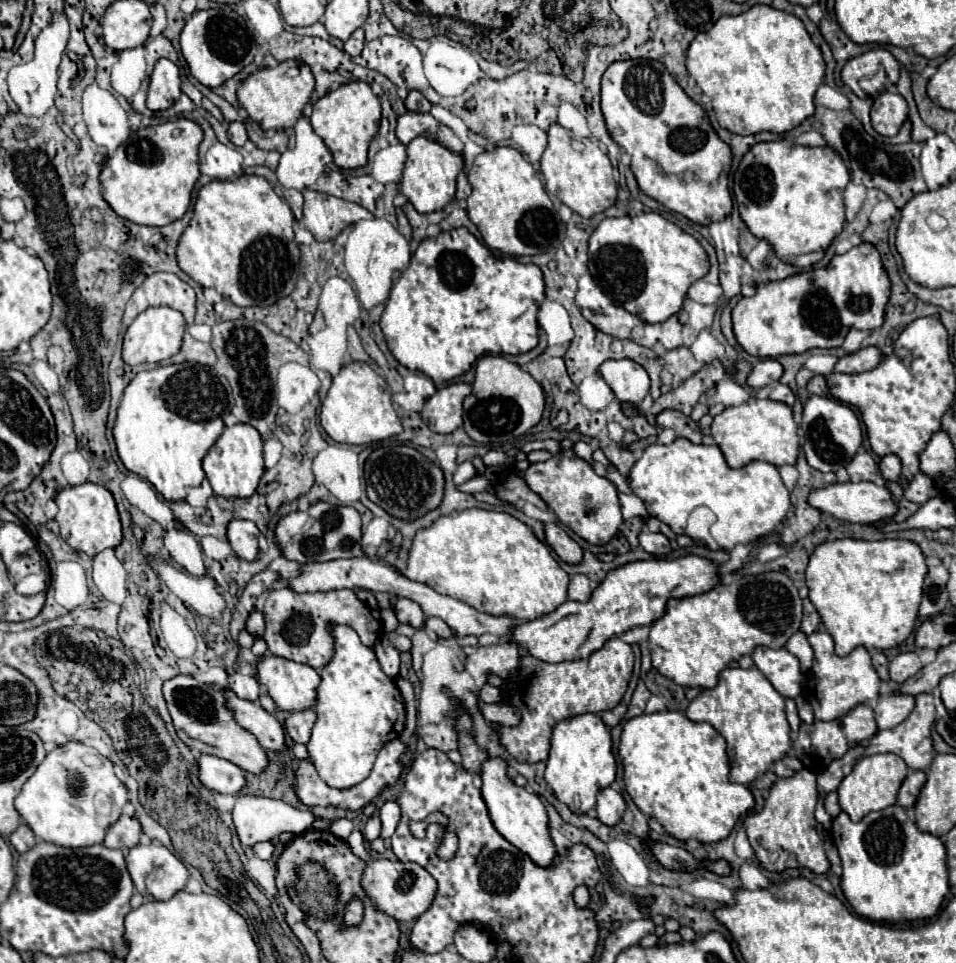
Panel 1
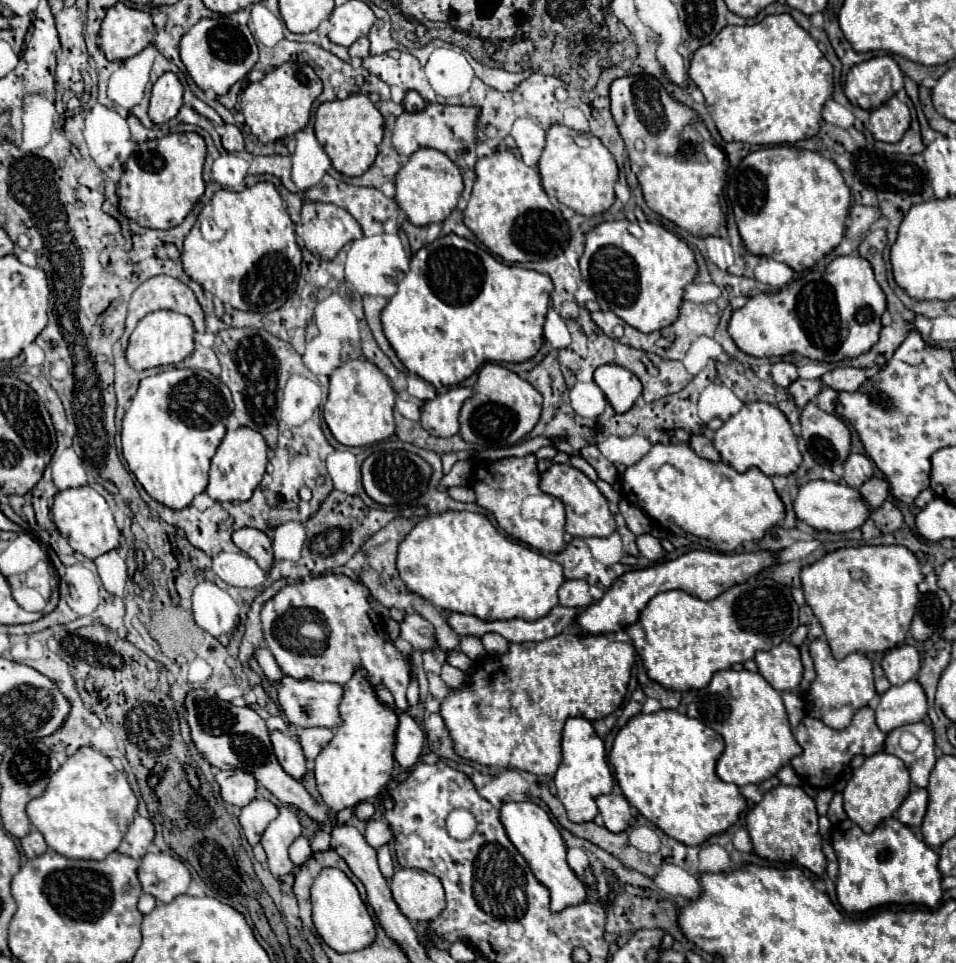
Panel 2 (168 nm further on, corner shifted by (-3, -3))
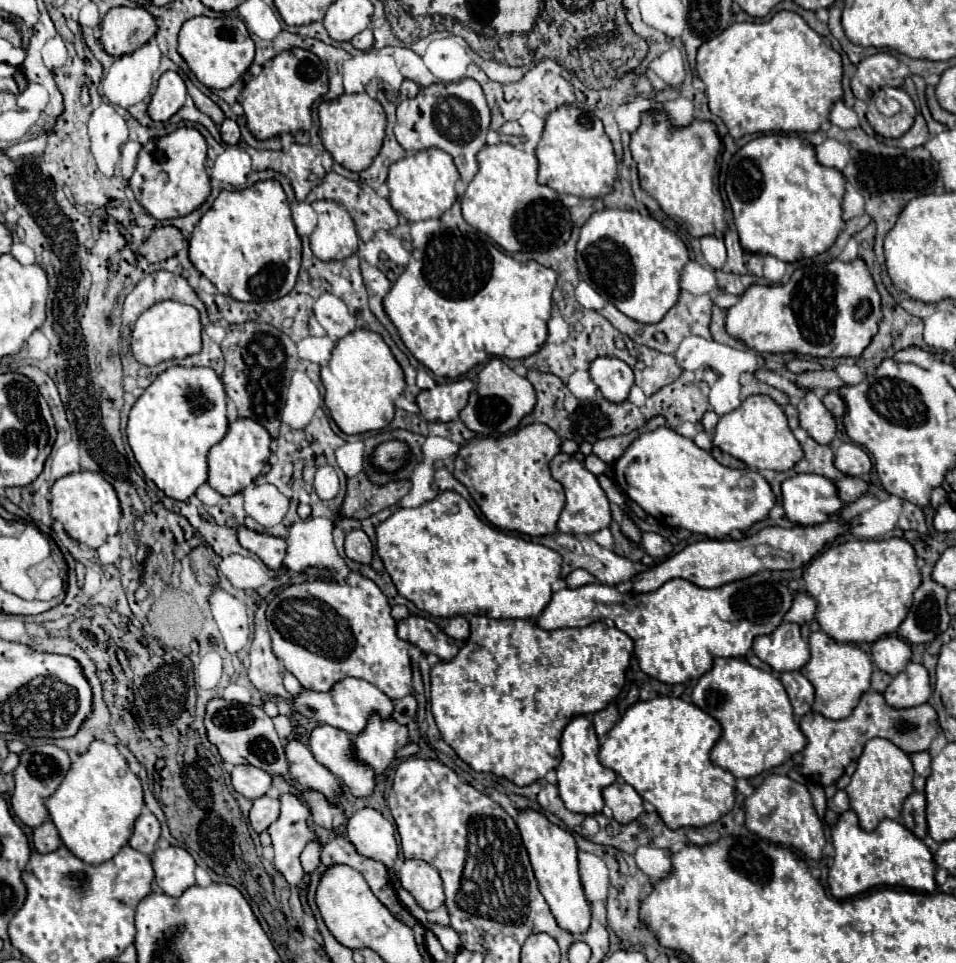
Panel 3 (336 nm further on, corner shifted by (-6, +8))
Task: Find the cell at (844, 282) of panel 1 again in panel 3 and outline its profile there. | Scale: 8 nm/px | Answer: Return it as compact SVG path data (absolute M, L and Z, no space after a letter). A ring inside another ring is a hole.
M861 258L847 264L831 260L823 266L797 268L787 284L749 286L739 302L727 310L725 328L729 336L757 352L859 358L877 332L879 316L881 298L865 262Z

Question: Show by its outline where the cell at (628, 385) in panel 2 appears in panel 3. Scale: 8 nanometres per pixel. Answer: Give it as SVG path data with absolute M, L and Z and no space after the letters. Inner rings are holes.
M597 358L589 366L591 380L609 402L623 402L633 386L633 372L623 360Z

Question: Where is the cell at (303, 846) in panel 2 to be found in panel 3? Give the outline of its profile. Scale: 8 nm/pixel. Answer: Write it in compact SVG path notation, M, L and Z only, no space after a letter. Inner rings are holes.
M307 844L307 848L303 850L303 856L301 856L301 864L305 868L307 874L311 874L317 866L319 866L319 854L321 854L321 844Z

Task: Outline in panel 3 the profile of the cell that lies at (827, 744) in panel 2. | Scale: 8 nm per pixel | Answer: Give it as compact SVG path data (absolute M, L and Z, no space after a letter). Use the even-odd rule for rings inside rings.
M869 690L861 696L849 718L827 720L819 712L811 710L799 720L799 728L807 738L807 746L803 748L803 752L797 752L793 756L793 766L799 774L819 786L835 784L843 776L849 762L859 758L859 752L863 752L863 744L871 738L891 740L897 748L911 756L929 750L933 738L939 736L939 728L935 724L935 710L929 704L921 704L915 708L893 708L883 700L883 694L875 690Z

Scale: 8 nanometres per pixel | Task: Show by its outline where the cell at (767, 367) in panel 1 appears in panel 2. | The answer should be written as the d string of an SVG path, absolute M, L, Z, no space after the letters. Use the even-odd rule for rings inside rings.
M778 361L778 363L774 363L774 365L772 365L770 377L772 377L774 385L778 385L778 387L784 387L784 389L786 389L786 387L788 387L796 377L798 377L798 373L796 373L796 367L794 367L792 363Z

